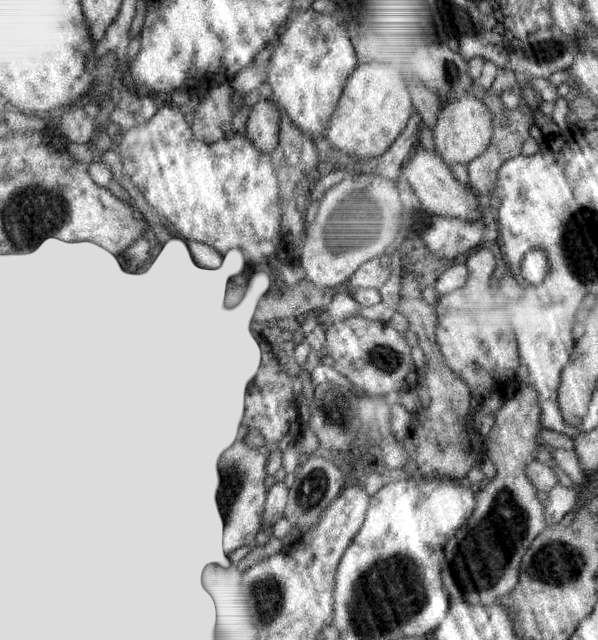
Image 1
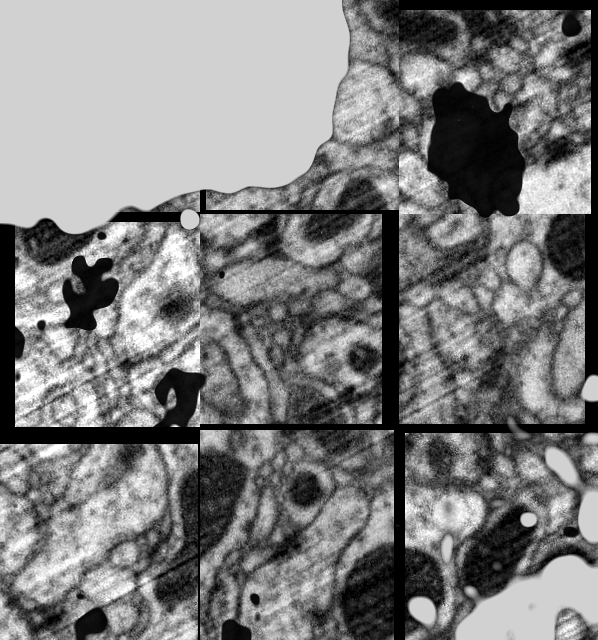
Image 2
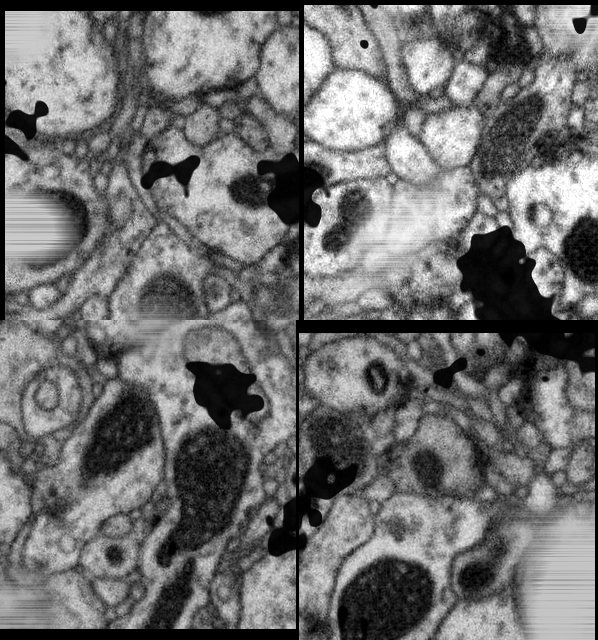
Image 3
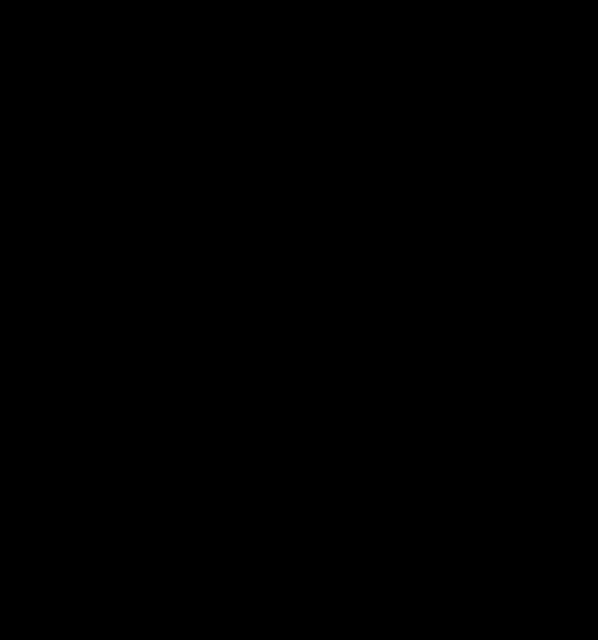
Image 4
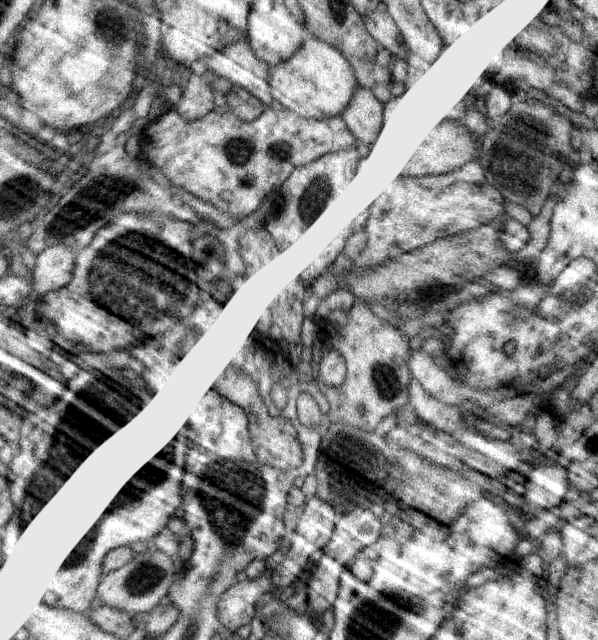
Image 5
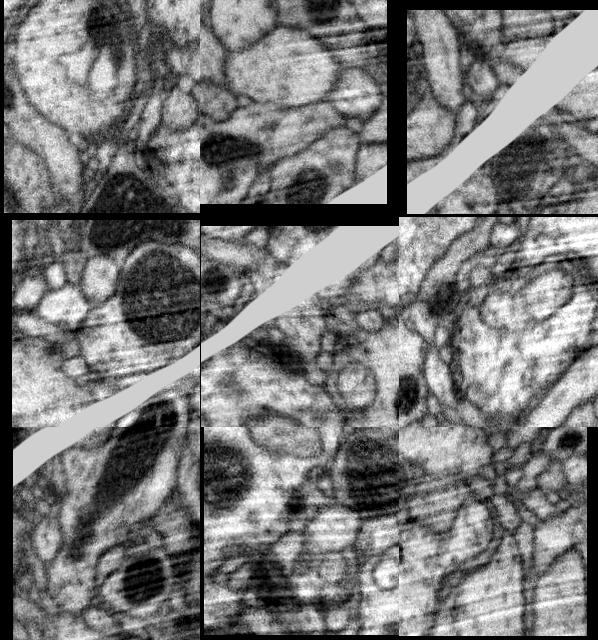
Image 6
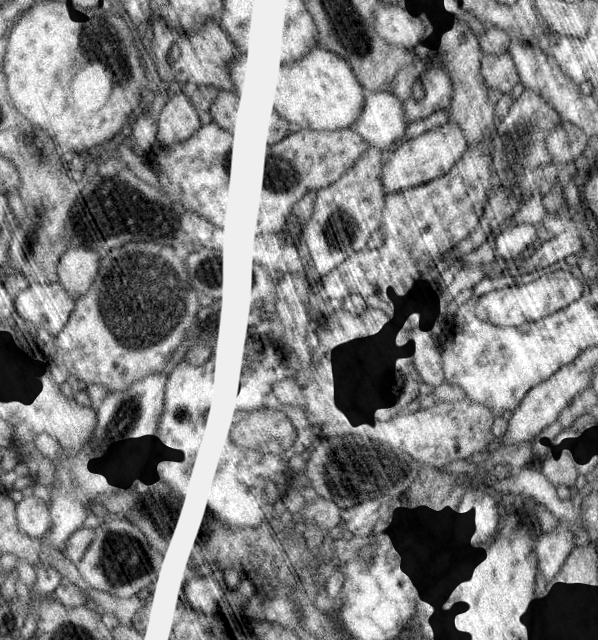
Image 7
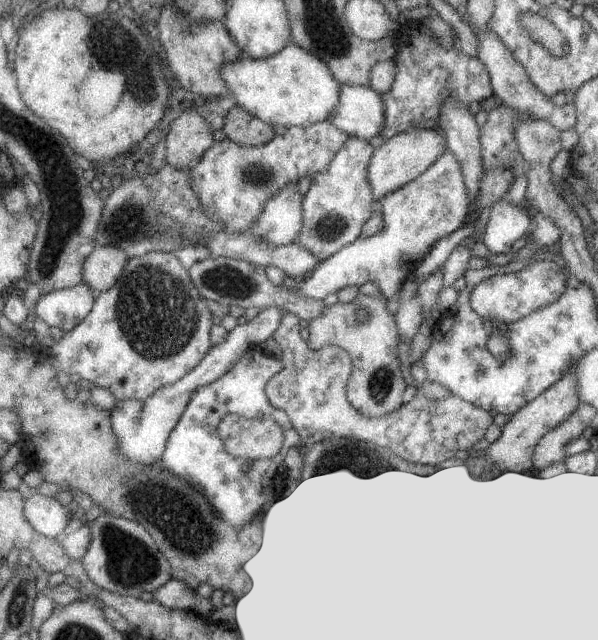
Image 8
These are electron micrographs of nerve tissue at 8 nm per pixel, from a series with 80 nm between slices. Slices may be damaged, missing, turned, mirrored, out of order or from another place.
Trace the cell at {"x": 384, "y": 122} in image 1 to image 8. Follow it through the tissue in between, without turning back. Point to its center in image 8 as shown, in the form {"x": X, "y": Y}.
{"x": 294, "y": 88}

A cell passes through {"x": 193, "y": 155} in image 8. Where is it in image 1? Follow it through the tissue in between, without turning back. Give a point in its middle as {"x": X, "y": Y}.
{"x": 212, "y": 119}

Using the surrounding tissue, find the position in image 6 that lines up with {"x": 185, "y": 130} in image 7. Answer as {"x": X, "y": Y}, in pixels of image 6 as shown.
{"x": 185, "y": 127}

